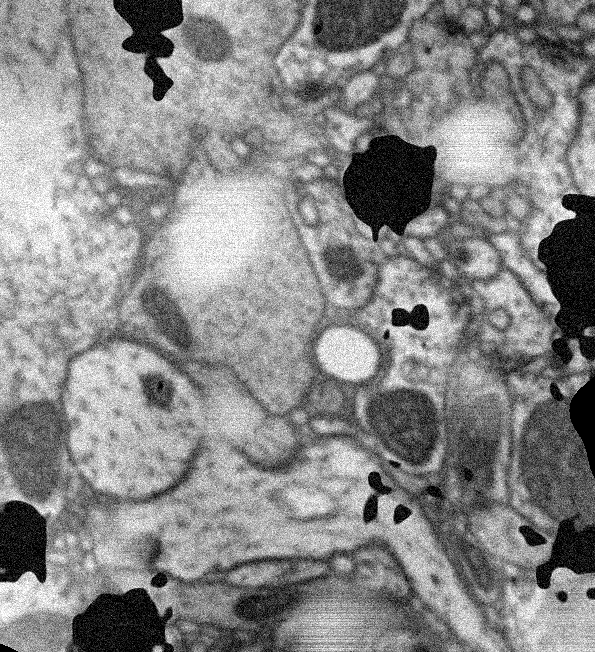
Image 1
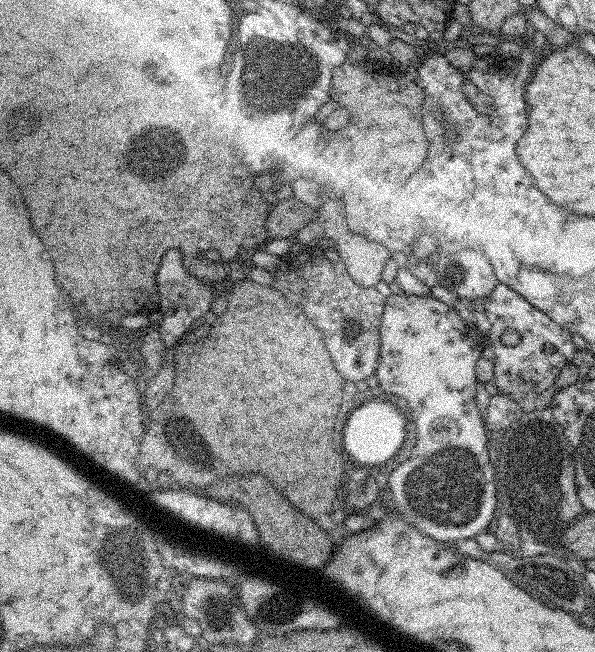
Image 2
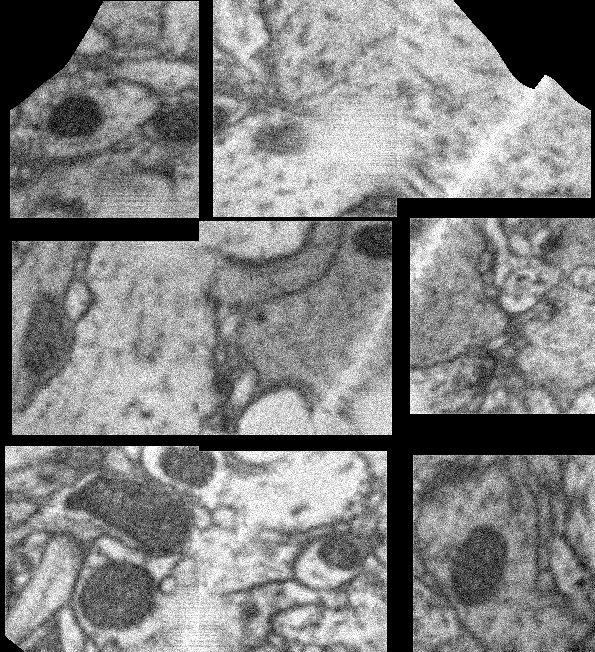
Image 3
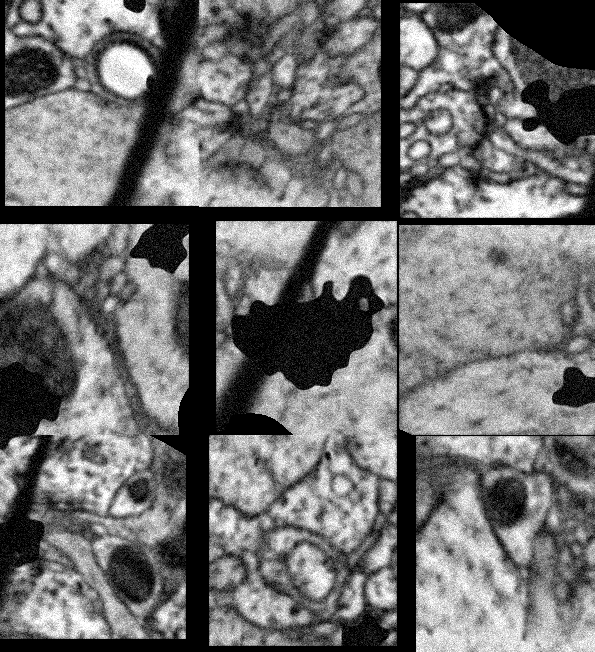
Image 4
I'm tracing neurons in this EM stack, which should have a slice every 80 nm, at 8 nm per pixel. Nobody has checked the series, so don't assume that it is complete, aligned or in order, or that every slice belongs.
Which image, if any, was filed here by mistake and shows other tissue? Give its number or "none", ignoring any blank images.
none

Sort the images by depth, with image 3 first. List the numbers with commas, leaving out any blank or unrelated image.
3, 2, 1, 4

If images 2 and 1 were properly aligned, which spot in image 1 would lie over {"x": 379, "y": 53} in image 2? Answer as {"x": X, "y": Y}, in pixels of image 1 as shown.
{"x": 455, "y": 13}

